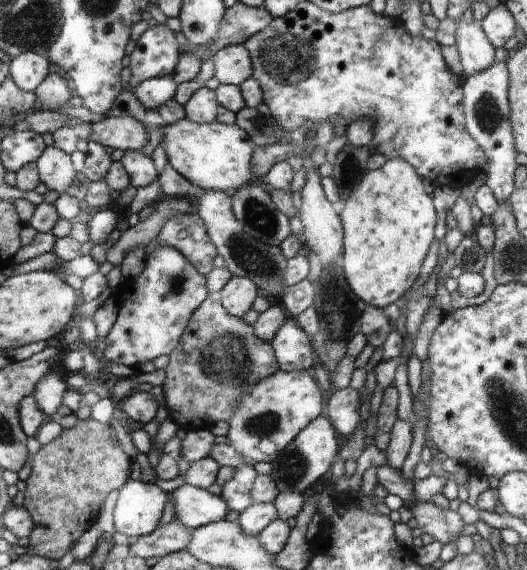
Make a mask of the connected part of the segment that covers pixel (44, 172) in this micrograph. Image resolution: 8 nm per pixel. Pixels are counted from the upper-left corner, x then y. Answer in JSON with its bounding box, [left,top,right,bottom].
[35,146,76,193]

